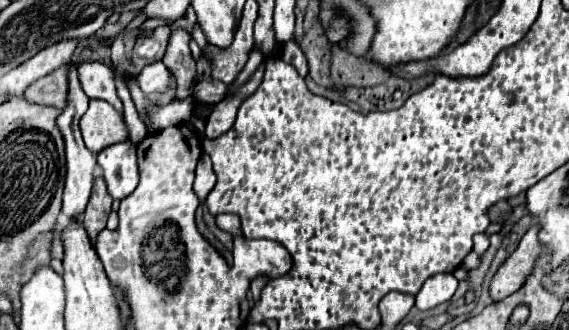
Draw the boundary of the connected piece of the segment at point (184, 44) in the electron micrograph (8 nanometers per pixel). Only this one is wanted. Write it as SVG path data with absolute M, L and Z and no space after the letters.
M183 27L173 29L165 57L163 57L163 63L177 77L179 87L177 87L175 97L181 97L181 99L193 95L193 87L197 83L197 71L195 71L195 61L191 57L189 41L191 41L191 35L187 29L183 29Z

